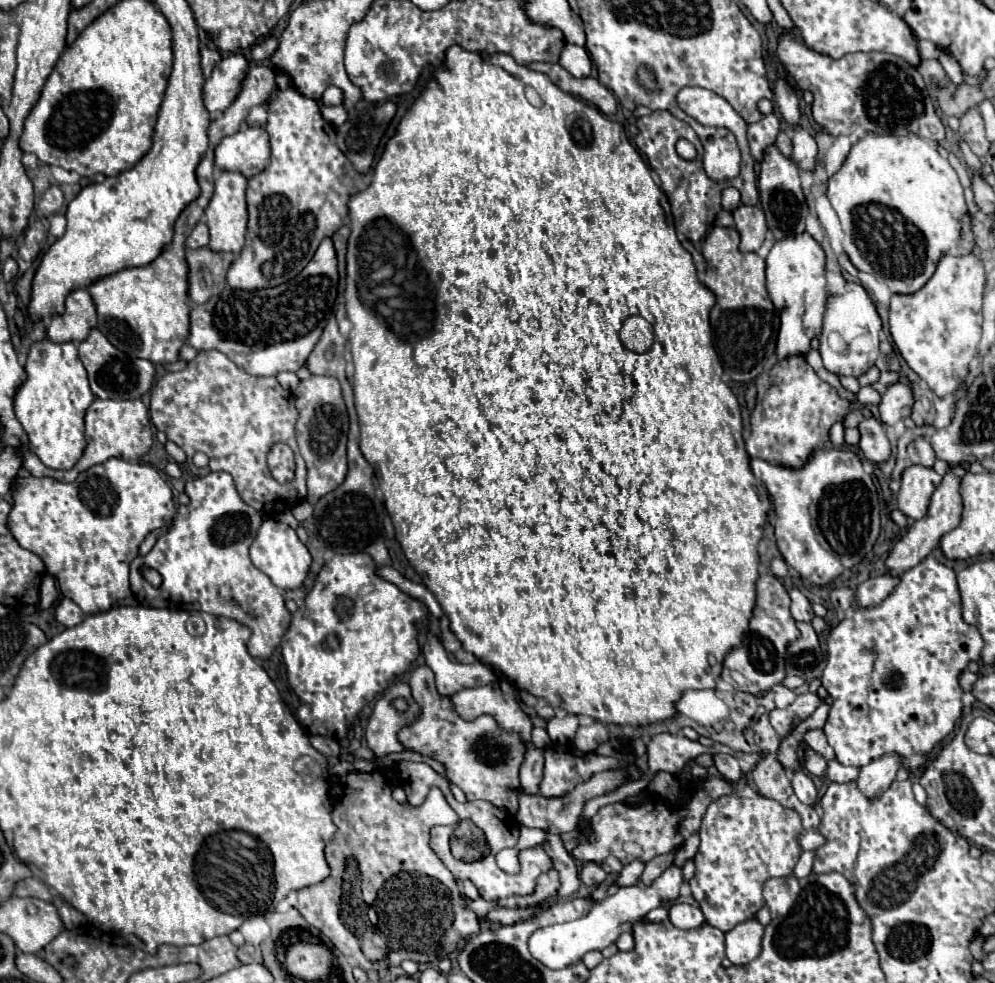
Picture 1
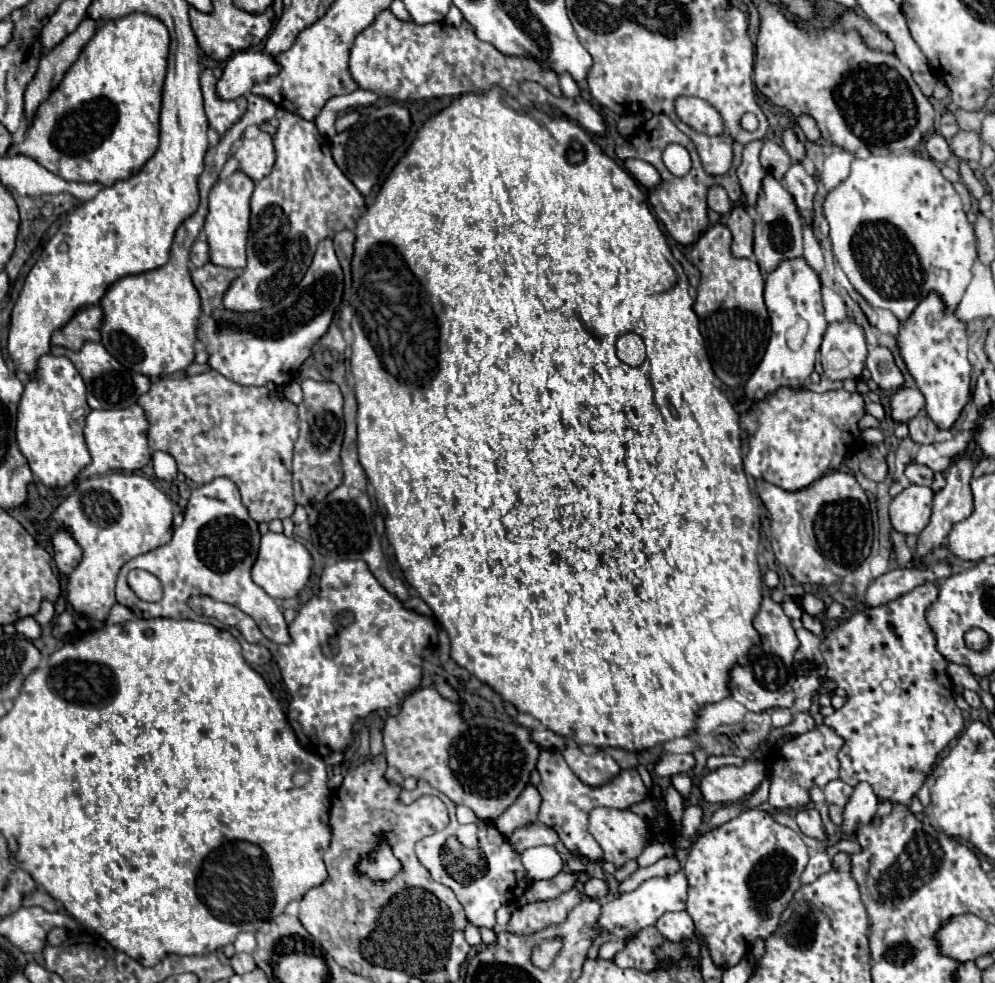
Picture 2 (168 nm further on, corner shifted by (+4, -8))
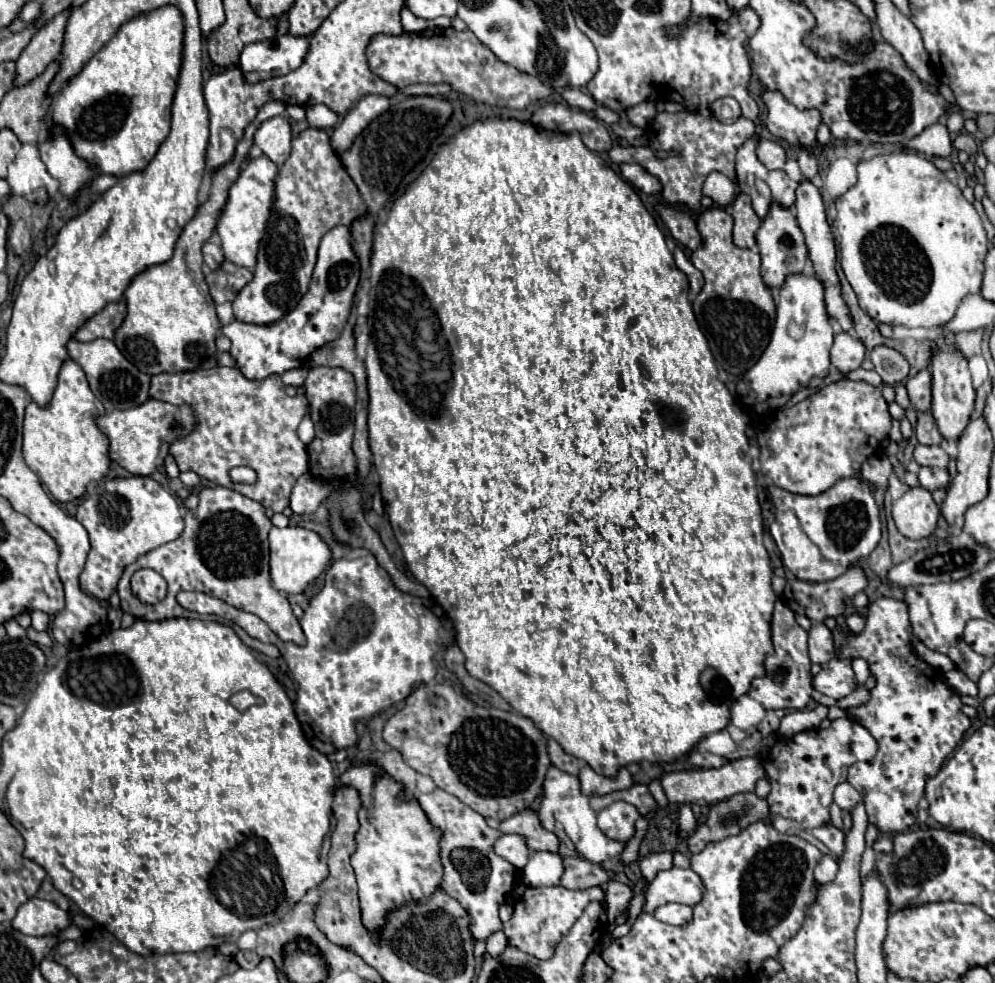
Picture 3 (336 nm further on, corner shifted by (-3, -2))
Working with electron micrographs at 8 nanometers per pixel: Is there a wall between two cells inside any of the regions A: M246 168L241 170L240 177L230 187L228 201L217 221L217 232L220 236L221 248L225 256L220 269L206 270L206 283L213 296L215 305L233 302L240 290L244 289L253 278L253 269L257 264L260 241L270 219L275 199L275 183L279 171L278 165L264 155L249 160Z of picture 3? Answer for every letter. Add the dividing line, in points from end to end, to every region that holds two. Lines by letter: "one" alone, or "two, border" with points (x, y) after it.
A: two, border (225, 260), (228, 259), (252, 271)

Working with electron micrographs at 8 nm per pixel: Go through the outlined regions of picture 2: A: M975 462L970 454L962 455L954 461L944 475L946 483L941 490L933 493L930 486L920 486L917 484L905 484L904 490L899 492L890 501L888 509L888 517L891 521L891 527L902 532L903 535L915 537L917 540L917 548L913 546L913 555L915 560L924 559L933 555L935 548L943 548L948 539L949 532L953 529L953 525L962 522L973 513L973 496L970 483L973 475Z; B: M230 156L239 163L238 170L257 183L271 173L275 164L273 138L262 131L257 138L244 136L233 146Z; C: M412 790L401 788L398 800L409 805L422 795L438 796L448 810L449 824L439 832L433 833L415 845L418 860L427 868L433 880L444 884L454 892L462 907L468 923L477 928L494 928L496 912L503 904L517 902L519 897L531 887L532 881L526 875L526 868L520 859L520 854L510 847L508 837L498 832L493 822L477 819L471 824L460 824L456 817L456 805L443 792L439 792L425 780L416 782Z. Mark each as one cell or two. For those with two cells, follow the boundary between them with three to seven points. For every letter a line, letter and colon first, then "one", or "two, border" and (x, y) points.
A: two, border (934, 493), (931, 500), (931, 514), (928, 524), (914, 536)
B: one
C: one

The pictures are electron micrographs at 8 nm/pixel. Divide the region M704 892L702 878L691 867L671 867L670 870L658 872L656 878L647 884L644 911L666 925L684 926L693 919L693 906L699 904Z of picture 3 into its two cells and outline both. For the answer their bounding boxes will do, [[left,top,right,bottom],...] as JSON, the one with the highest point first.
[[644,867,704,914],[652,903,693,926]]

